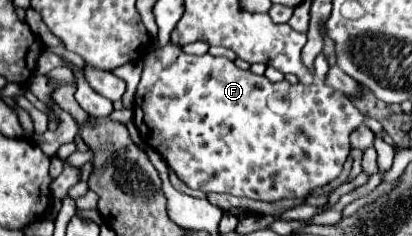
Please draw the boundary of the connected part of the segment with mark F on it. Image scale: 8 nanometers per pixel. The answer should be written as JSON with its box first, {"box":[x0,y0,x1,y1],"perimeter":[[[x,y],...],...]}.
{"box":[133,42,365,202],"perimeter":[[[167,42],[165,46],[151,46],[151,50],[147,52],[147,56],[143,58],[143,72],[141,72],[141,80],[135,92],[135,102],[133,102],[133,110],[135,110],[135,126],[141,132],[141,138],[153,148],[157,150],[163,160],[167,162],[169,168],[175,170],[175,174],[179,176],[179,180],[183,180],[191,190],[201,190],[205,194],[209,192],[223,192],[223,194],[231,194],[231,196],[245,196],[245,198],[253,198],[253,200],[263,200],[263,202],[275,202],[275,200],[283,200],[283,198],[301,198],[311,194],[315,188],[321,188],[325,184],[329,184],[333,178],[337,178],[341,174],[343,162],[349,156],[349,134],[359,128],[365,122],[365,114],[361,114],[353,102],[343,96],[341,92],[335,92],[333,88],[325,86],[325,84],[289,84],[289,82],[269,82],[265,76],[257,76],[251,70],[241,70],[235,66],[235,62],[231,62],[229,58],[221,58],[221,56],[211,56],[211,54],[203,54],[203,56],[189,56],[181,50],[181,46]]]}

